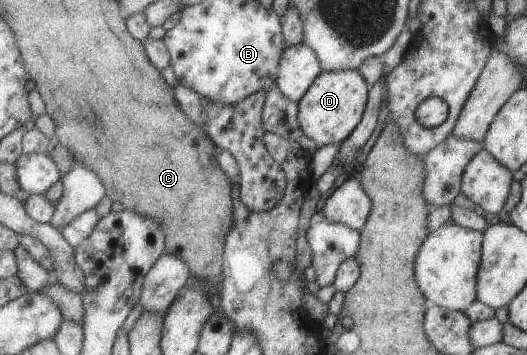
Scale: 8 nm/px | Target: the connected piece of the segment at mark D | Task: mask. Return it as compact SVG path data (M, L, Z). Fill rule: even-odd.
M356 70L323 71L298 102L299 122L303 133L311 137L319 147L328 145L328 143L340 144L346 140L359 125L362 117L364 103L366 103L366 84L367 81Z

